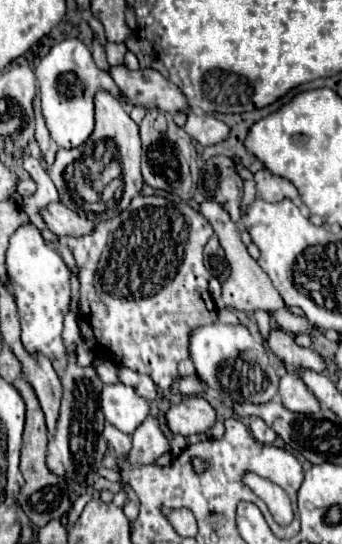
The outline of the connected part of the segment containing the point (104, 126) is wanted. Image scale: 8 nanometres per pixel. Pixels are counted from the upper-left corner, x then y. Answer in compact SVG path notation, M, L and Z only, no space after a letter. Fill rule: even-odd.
M98 92L94 98L94 104L96 104L96 136L104 136L106 140L112 140L118 150L118 160L120 160L122 178L124 178L124 194L118 202L118 212L122 212L128 208L130 200L140 194L142 184L144 184L142 174L140 174L142 142L140 142L140 134L138 134L138 124L128 116L128 112L124 110L124 104L108 92Z

